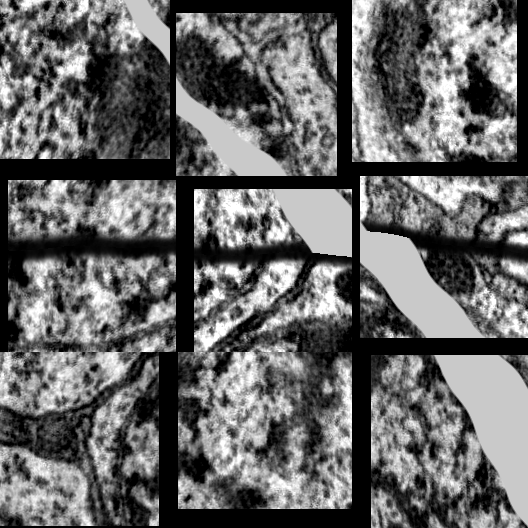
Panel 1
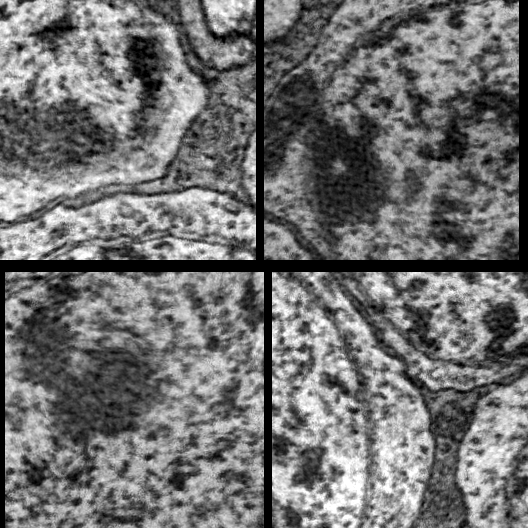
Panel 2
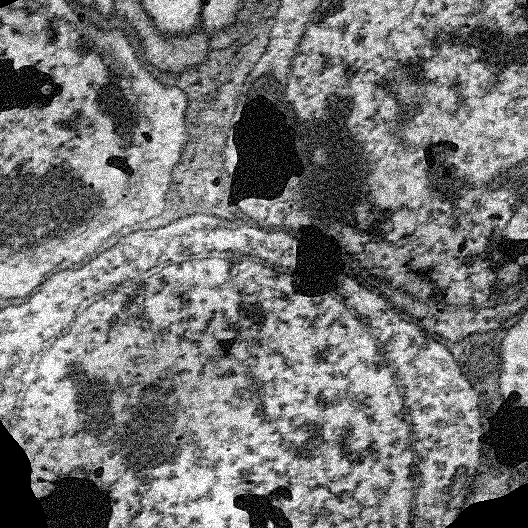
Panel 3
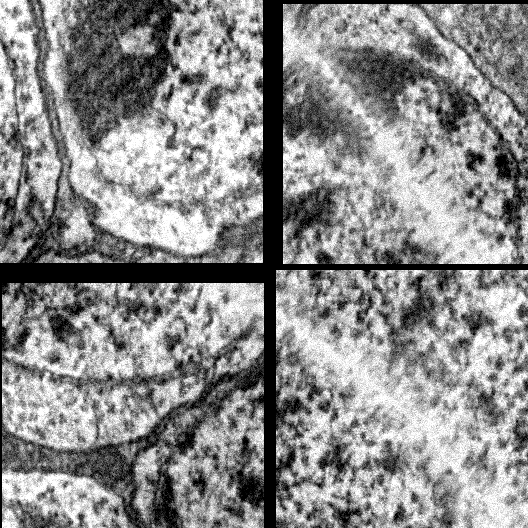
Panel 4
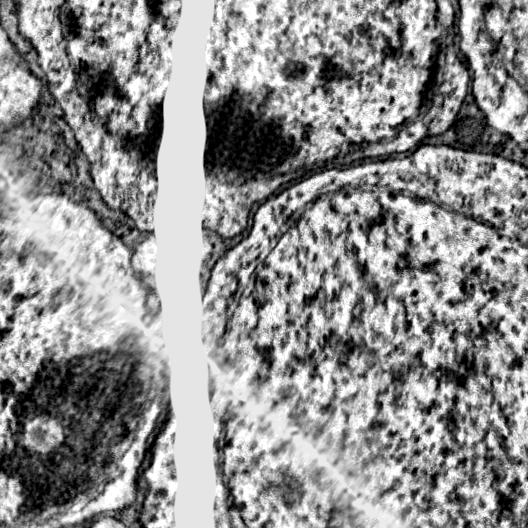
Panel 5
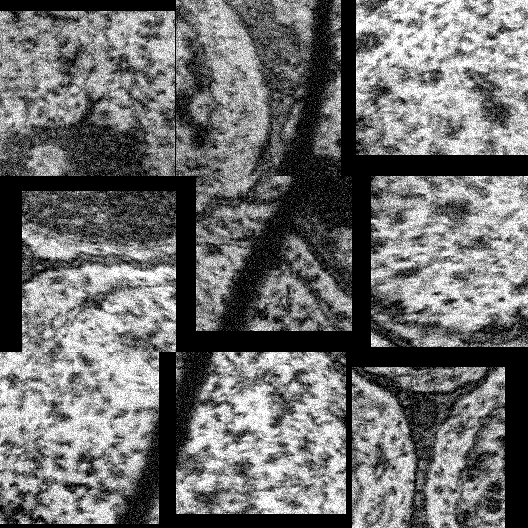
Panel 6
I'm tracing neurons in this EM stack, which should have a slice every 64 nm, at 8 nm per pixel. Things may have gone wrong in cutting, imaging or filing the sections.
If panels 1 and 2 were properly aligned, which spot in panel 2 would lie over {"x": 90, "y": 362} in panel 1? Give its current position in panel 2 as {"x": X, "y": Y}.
{"x": 382, "y": 396}

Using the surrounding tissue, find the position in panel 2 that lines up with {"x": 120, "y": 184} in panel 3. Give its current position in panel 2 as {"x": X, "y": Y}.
{"x": 135, "y": 142}

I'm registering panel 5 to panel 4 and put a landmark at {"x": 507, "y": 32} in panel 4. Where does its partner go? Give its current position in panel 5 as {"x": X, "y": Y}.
{"x": 34, "y": 157}

